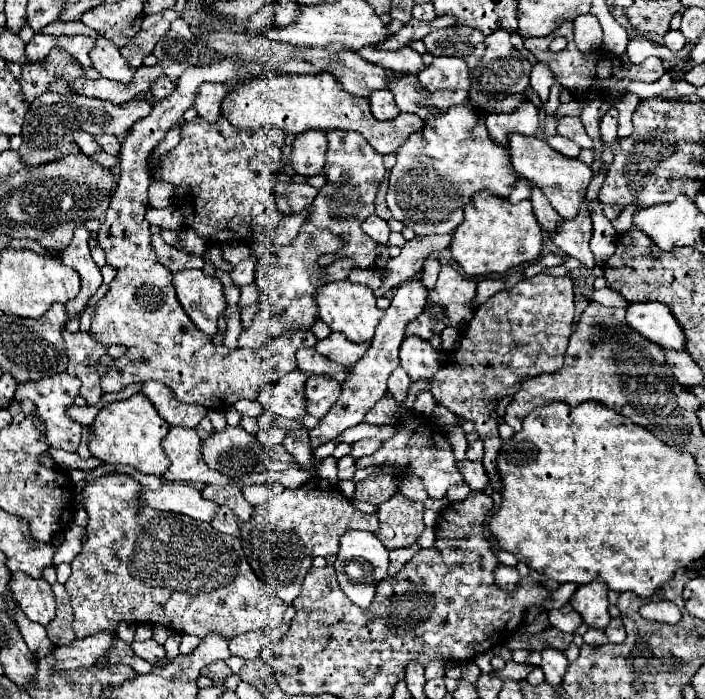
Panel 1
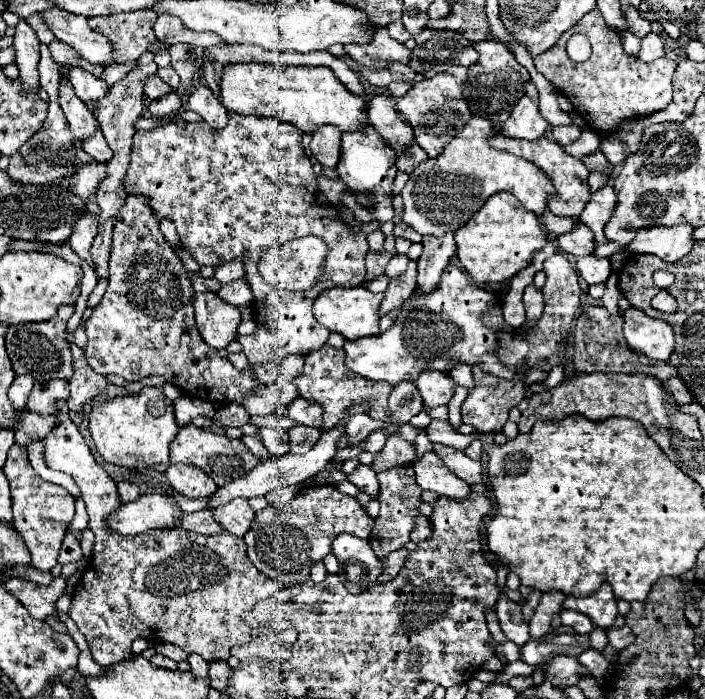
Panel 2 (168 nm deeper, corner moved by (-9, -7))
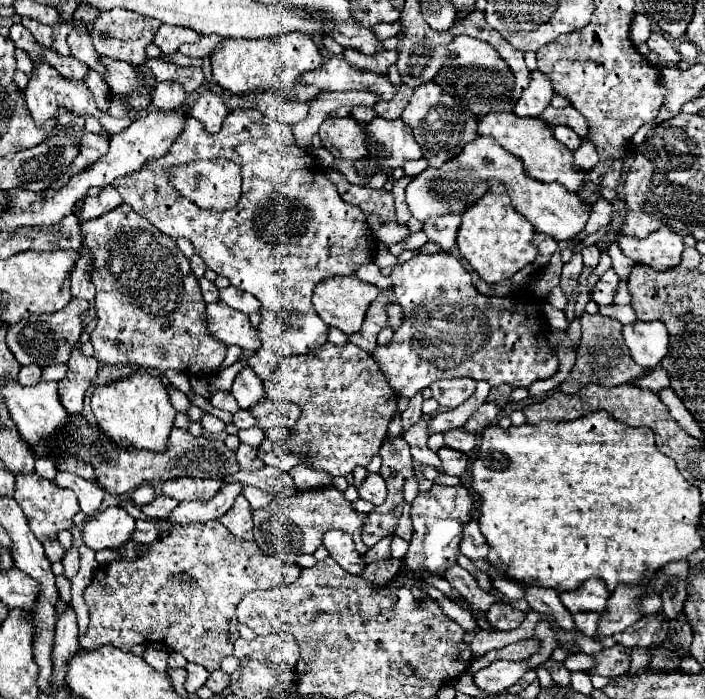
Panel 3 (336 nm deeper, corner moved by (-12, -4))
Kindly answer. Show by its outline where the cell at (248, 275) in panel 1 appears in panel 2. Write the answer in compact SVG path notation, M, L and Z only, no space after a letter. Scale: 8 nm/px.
M235 280L235 282L227 284L227 286L223 286L219 290L219 298L225 300L227 304L231 304L231 306L237 306L237 308L251 306L251 302L253 302L251 288L247 286L245 280Z

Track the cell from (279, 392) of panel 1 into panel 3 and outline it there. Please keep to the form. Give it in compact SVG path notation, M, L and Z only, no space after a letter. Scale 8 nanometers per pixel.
M244 369L240 375L236 375L232 385L232 395L238 401L240 409L250 409L256 403L266 399L266 391L262 385L262 379L252 373L252 369Z

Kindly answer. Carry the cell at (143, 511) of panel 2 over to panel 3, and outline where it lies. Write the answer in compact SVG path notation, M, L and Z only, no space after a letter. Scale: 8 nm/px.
M108 507L102 513L92 515L84 529L84 543L94 549L114 549L128 541L134 533L134 517L128 515L122 507Z

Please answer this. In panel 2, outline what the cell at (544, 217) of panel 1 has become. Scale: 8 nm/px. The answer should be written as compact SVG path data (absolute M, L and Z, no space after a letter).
M579 222L573 232L569 234L561 234L557 238L559 242L559 248L571 256L587 256L587 252L593 252L595 250L595 240L593 240L593 232L583 224Z

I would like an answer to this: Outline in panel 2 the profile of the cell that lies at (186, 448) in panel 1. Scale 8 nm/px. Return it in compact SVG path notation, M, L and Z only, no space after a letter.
M187 464L169 466L165 476L171 488L185 498L203 498L203 496L211 496L217 490L217 484L209 480L205 472L201 472L199 468L191 468Z

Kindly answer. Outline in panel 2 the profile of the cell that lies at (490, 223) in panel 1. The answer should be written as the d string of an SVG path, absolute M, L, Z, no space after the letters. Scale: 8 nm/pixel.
M501 192L493 194L483 208L455 232L455 244L457 258L475 282L507 282L533 262L533 256L547 244L547 234L533 212L521 208L513 196Z

